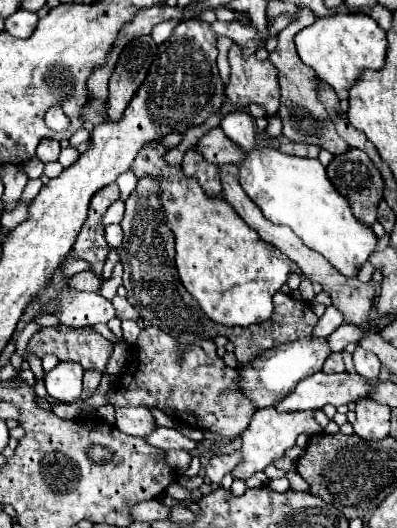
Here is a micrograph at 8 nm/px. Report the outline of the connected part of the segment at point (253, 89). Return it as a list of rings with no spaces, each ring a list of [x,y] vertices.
[[[234,43],[232,49],[228,51],[228,61],[230,61],[230,81],[226,85],[226,97],[236,109],[244,109],[250,103],[256,103],[266,109],[266,117],[274,117],[274,113],[280,107],[280,87],[278,87],[278,69],[270,61],[260,61],[256,55],[250,55],[248,59],[242,55],[242,49]]]

